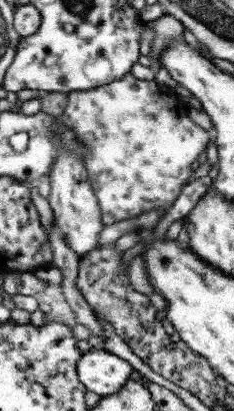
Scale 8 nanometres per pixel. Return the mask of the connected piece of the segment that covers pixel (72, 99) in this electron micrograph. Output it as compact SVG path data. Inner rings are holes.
M132 71L113 83L87 91L73 91L68 94L68 100L67 109L58 118L78 133L86 147L86 168L102 207L103 224L109 226L151 210L162 210L159 218L163 218L183 187L190 183L187 179L193 175L193 163L211 143L211 135L187 115L185 101L181 101L173 88L155 80L137 79Z

